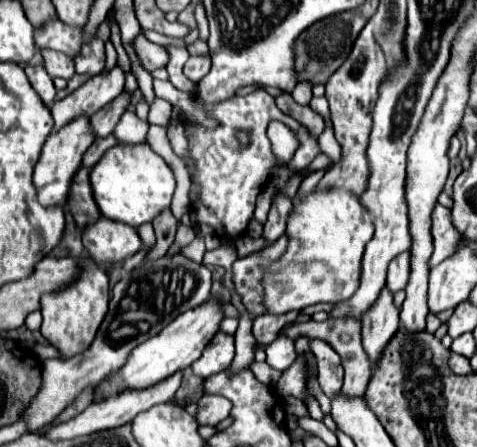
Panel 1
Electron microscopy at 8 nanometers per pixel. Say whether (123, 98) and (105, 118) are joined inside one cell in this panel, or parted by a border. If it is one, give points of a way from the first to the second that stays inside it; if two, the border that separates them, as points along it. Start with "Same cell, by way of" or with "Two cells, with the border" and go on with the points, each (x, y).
Same cell, by way of (116, 110)

